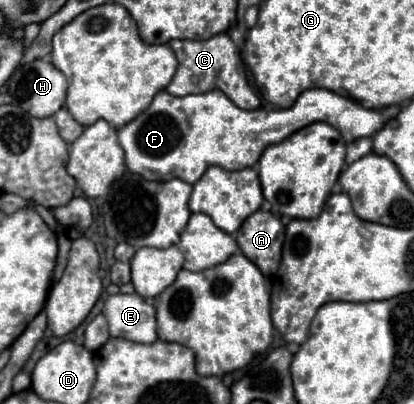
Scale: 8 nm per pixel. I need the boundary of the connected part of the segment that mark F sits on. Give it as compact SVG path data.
M310 88L302 92L296 104L286 110L242 110L220 90L188 94L184 98L162 90L154 96L148 110L118 130L118 142L124 148L126 168L132 174L156 182L180 178L194 184L210 166L222 166L226 170L256 166L268 146L284 142L288 136L312 122L326 122L334 126L342 134L344 142L350 144L358 138L376 134L386 124L386 116L380 110L368 110L356 100L324 88Z

